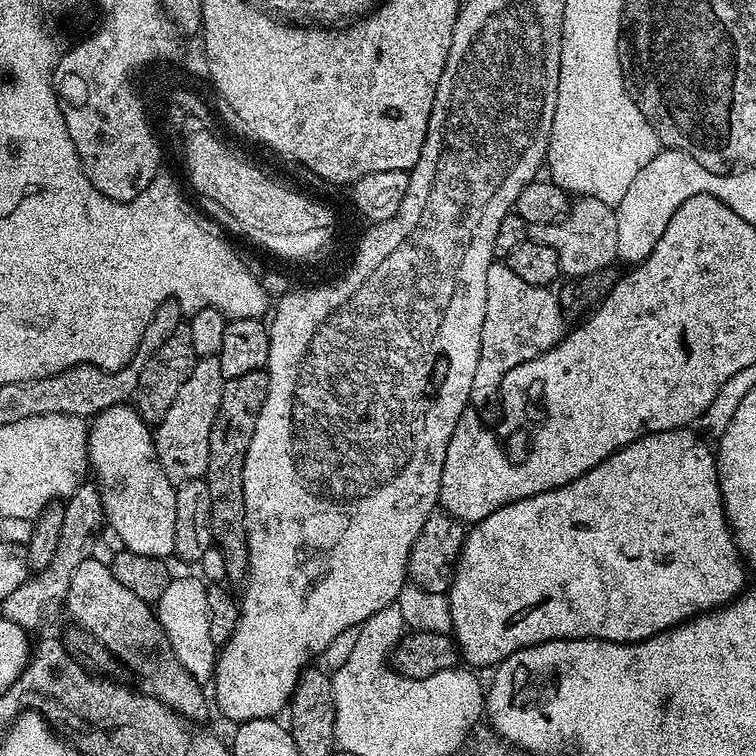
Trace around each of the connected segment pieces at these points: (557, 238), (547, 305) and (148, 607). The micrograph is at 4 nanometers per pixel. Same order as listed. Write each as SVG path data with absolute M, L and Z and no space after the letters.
M581 196L571 201L568 215L556 224L529 224L528 239L550 246L556 255L561 273L568 278L594 274L603 268L611 269L618 257L618 222L613 205L598 202L598 198Z
M493 262L490 270L486 270L486 318L482 322L478 370L474 370L473 405L489 403L490 398L500 391L502 378L514 370L514 366L538 358L564 339L566 313L560 307L557 293L552 291L551 287L522 282L522 278L518 278L518 274L514 274L504 262Z
M89 558L83 560L78 566L78 570L74 570L74 574L70 578L70 586L68 587L68 596L64 600L64 608L66 616L72 619L71 623L75 627L80 628L83 632L87 632L108 649L113 657L121 656L134 671L140 676L148 679L151 695L157 700L163 702L167 708L174 710L178 715L184 717L188 722L197 722L196 720L204 720L208 716L208 704L210 708L210 700L200 693L202 684L193 679L186 670L176 660L176 655L172 652L172 647L168 645L168 636L162 630L159 618L156 615L153 605L142 598L138 598L131 590L126 590L125 586L114 578L109 565L103 560L97 558Z

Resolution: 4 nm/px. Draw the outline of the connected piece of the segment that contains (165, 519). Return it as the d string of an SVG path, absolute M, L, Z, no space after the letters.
M131 403L115 404L91 417L88 429L88 463L100 489L107 527L116 531L123 547L134 554L164 560L176 551L176 488L166 478L156 454L154 432Z

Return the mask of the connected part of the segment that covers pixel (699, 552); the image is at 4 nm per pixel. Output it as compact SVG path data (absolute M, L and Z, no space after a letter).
M691 427L643 436L610 454L610 458L598 462L594 470L574 478L574 482L546 490L542 494L534 494L530 498L522 498L518 502L510 502L471 525L460 546L460 560L456 564L452 586L446 593L450 602L451 635L461 657L473 669L481 670L501 664L510 654L528 648L533 643L541 644L551 640L609 640L615 644L634 644L637 640L649 640L651 636L657 636L676 624L682 624L736 599L746 588L746 565L736 551L736 541L732 539L732 530L728 527L716 473L716 453L711 447L708 449L707 443L709 441Z

